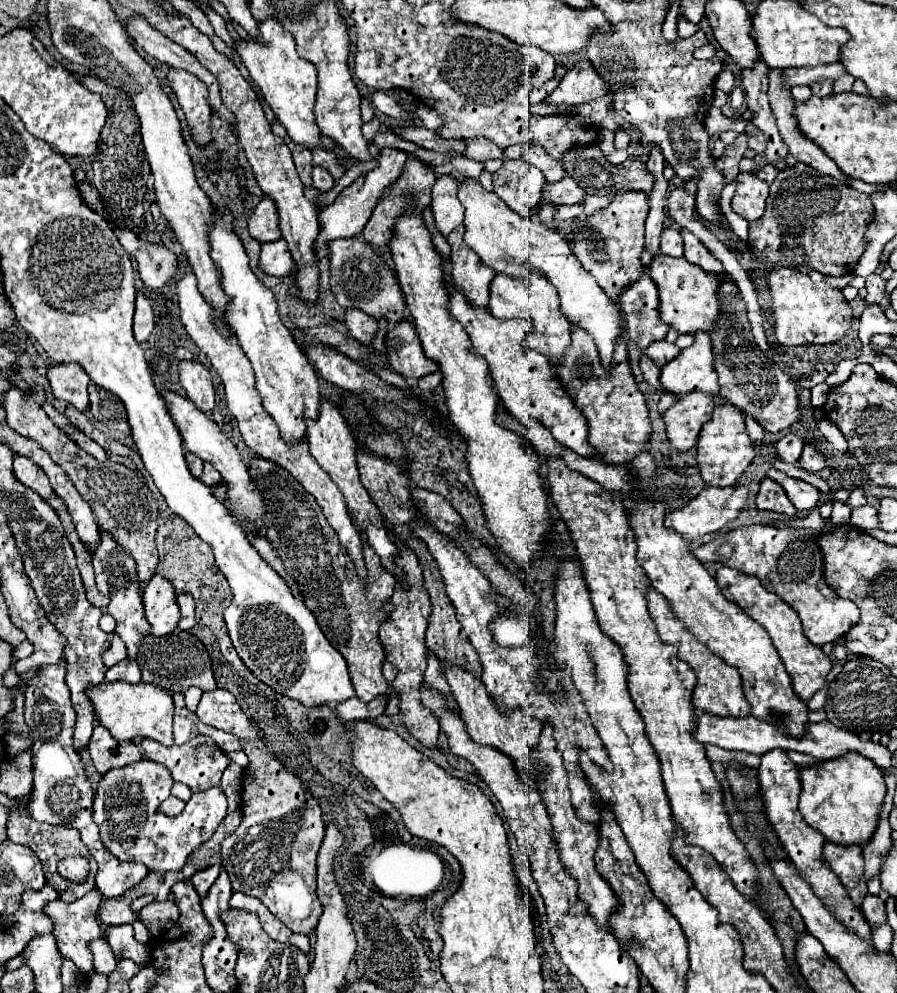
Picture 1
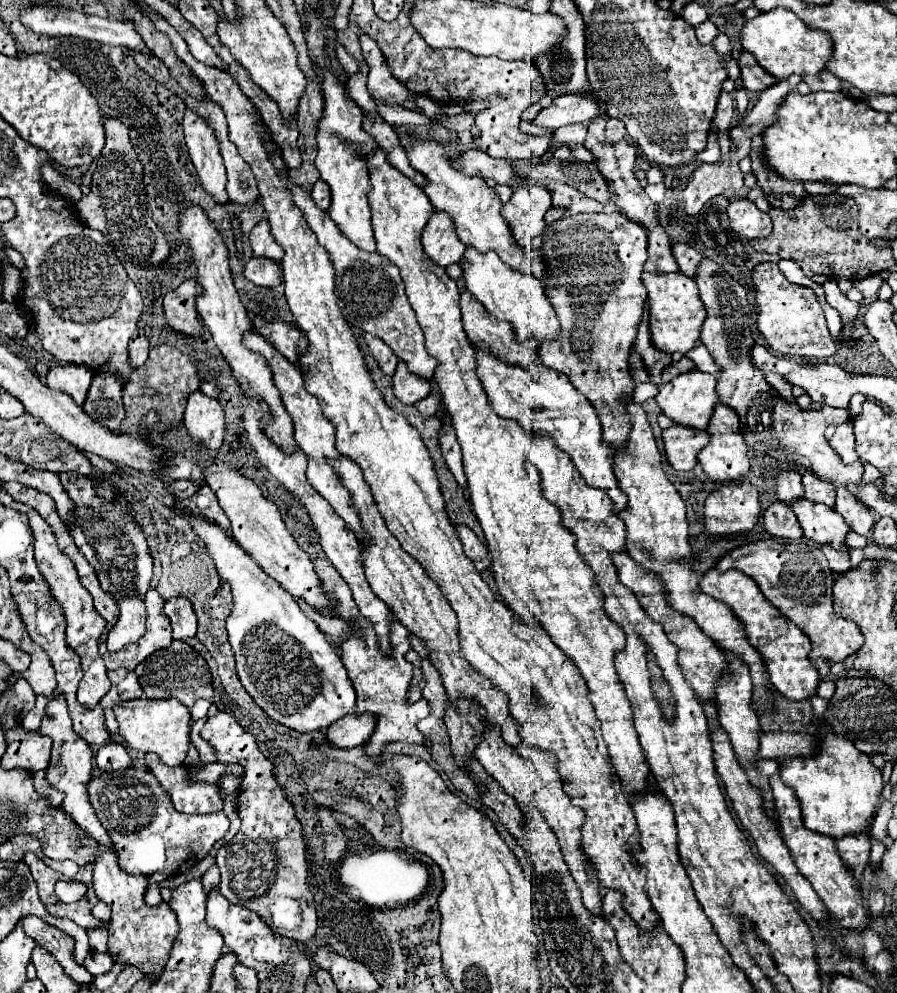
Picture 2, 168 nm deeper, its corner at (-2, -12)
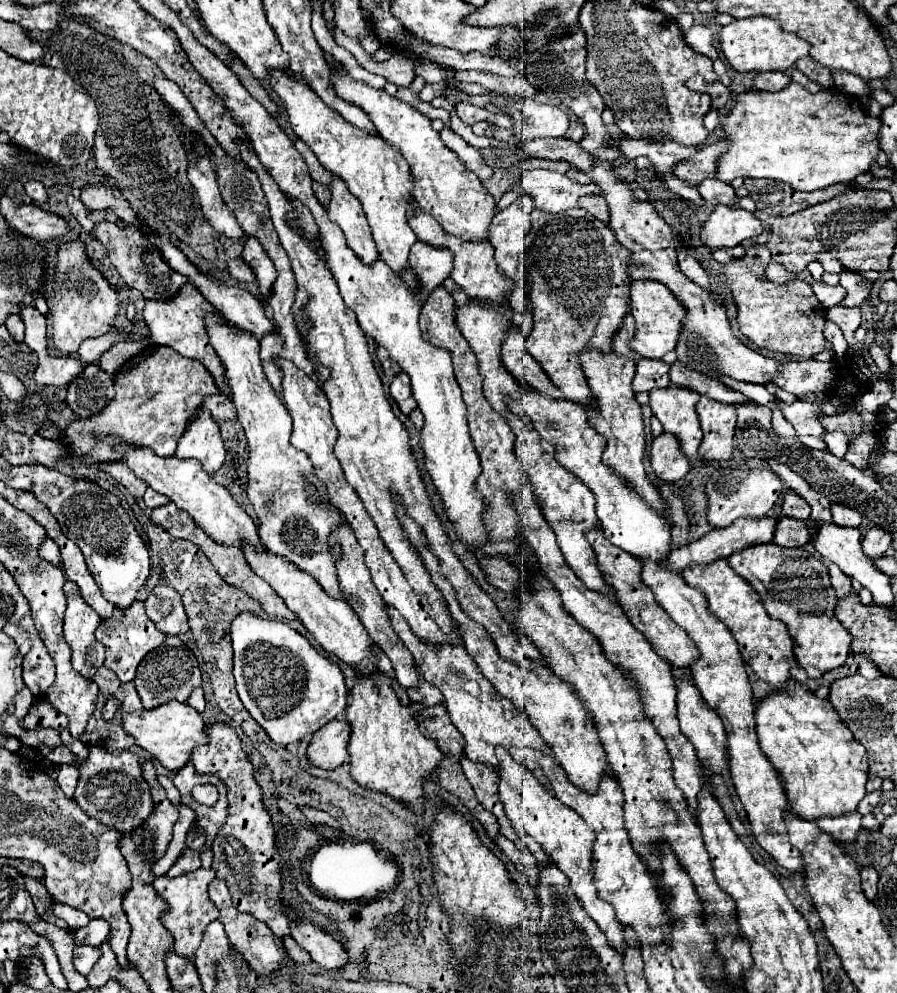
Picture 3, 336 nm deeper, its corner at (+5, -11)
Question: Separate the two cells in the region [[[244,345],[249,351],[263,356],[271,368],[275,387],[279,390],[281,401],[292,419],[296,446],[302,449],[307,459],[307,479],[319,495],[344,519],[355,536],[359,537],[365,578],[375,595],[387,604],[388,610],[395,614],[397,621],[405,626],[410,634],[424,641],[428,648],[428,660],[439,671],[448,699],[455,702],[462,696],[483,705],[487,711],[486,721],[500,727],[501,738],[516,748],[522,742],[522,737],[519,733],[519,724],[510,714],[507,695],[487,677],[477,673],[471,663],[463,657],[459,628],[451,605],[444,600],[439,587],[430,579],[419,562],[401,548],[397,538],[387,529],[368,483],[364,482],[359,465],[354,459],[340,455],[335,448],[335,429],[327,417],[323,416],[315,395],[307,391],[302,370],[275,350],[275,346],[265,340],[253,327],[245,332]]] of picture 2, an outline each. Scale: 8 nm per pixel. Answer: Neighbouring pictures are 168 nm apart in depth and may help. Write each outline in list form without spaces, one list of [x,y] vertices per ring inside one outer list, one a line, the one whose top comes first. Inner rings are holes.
[[[253,327],[250,331],[245,332],[244,345],[249,351],[263,356],[269,368],[271,368],[275,387],[279,390],[281,401],[287,410],[287,414],[292,419],[296,446],[302,449],[302,453],[307,459],[306,476],[309,483],[319,492],[321,497],[332,505],[337,514],[347,523],[347,526],[354,531],[355,536],[360,537],[362,528],[360,528],[356,509],[351,505],[349,491],[344,490],[341,481],[339,481],[339,476],[336,475],[330,464],[326,463],[328,458],[340,456],[339,451],[335,448],[335,429],[332,423],[327,420],[327,417],[323,416],[323,411],[315,395],[307,391],[302,370],[295,367],[279,351],[275,350],[275,346],[265,340],[263,335],[259,334]]]
[[[346,455],[328,458],[326,463],[330,464],[339,476],[344,490],[349,491],[351,505],[356,509],[359,517],[362,534],[358,538],[358,543],[361,546],[360,554],[369,586],[375,595],[387,604],[388,610],[395,614],[397,621],[405,626],[410,634],[424,641],[428,648],[428,660],[439,671],[448,699],[455,702],[462,696],[483,705],[487,711],[486,721],[500,727],[501,738],[505,743],[516,748],[522,742],[522,737],[519,733],[519,724],[510,714],[507,695],[487,677],[477,673],[471,663],[463,657],[459,628],[451,605],[444,600],[439,587],[430,579],[419,562],[401,548],[397,538],[387,529],[368,483],[364,482],[359,465]]]

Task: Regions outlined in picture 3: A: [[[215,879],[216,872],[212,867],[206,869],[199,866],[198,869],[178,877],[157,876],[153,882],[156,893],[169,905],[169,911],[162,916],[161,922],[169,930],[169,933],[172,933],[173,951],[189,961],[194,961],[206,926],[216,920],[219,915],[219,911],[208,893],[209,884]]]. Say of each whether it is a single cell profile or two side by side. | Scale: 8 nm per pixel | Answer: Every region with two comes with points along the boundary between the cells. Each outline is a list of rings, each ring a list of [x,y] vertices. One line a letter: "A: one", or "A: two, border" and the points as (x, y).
A: one

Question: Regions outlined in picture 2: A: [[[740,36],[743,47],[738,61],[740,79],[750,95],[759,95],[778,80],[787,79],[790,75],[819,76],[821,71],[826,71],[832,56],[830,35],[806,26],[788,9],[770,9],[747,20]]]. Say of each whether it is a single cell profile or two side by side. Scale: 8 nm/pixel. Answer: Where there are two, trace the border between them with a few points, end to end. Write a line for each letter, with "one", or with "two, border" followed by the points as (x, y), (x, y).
A: two, border (743, 50), (750, 53), (760, 66), (778, 79)

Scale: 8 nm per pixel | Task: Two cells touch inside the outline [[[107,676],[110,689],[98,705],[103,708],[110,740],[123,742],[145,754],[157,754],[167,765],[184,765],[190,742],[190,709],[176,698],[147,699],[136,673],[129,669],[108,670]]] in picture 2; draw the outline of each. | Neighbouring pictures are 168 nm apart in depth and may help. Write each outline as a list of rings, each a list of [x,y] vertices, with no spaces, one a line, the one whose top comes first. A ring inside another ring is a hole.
[[[124,668],[108,670],[107,676],[110,682],[110,689],[99,700],[98,705],[103,708],[105,725],[109,734],[111,734],[110,740],[122,742],[119,735],[117,735],[118,722],[114,716],[115,705],[131,699],[140,699],[141,696],[144,696],[144,691],[134,671]]]
[[[176,698],[169,699],[131,699],[115,705],[114,716],[118,722],[117,735],[131,749],[145,754],[157,754],[163,763],[184,765],[190,742],[190,709]]]

